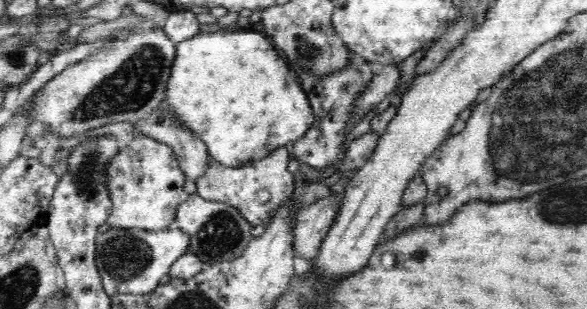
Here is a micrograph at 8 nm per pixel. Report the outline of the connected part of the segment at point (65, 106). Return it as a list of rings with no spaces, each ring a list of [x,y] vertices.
[[[154,31],[126,33],[108,43],[100,53],[64,69],[38,89],[26,109],[28,123],[40,121],[50,133],[64,139],[80,137],[108,123],[142,123],[166,101],[166,85],[174,57],[176,45],[164,31],[160,35]]]

